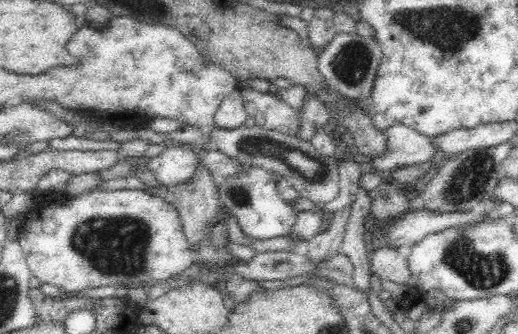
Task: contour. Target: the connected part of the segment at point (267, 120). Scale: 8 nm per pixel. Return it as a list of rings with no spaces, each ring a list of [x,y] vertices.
[[[243,87],[237,88],[241,92],[246,112],[256,121],[255,125],[298,137],[300,119],[291,106],[271,93],[258,93]]]

